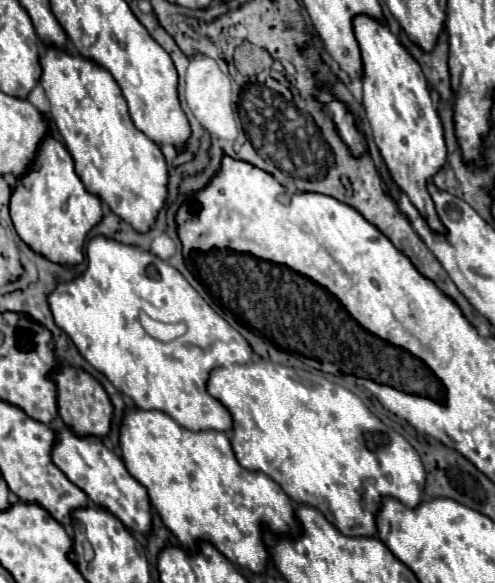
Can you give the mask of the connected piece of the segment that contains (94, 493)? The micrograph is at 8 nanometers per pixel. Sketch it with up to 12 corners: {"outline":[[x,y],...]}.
{"outline":[[56,431],[52,463],[126,529],[150,531],[146,489],[98,437]]}

